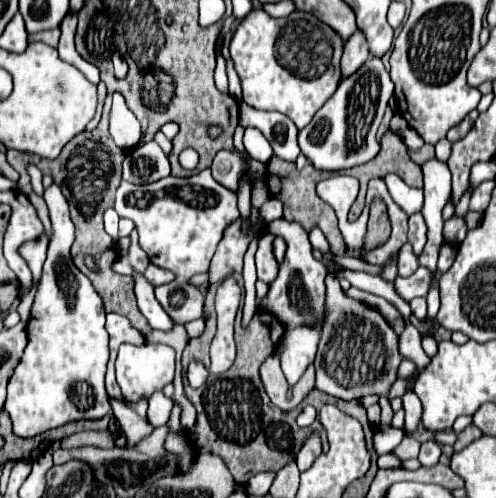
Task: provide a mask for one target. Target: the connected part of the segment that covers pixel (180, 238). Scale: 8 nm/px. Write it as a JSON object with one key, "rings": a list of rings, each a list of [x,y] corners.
{"rings":[[[209,169],[187,179],[165,177],[147,185],[121,181],[115,197],[115,211],[119,217],[135,223],[139,245],[149,255],[149,261],[157,267],[169,269],[183,281],[209,269],[213,251],[217,249],[225,227],[239,215],[237,195],[219,185]]]}

